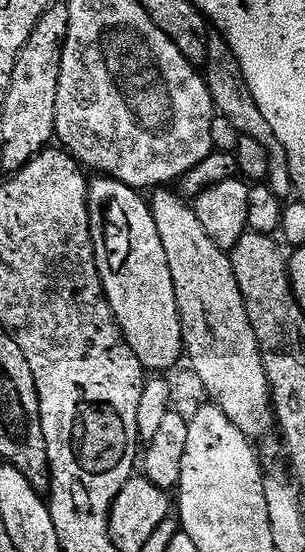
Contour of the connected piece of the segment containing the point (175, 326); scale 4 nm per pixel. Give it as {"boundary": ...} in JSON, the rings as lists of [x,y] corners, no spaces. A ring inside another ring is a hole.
{"boundary":[[[93,177],[88,184],[88,230],[92,234],[96,273],[129,348],[145,371],[168,372],[164,370],[179,358],[181,361],[184,340],[160,237],[149,203],[140,198],[131,186],[118,180]]]}

